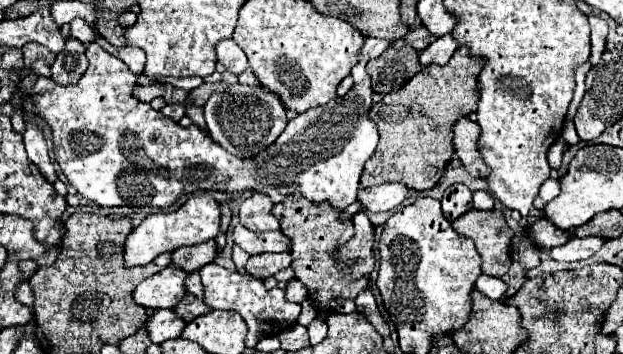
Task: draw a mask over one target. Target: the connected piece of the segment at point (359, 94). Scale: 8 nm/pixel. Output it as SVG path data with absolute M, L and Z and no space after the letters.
M364 38L362 52L358 52L358 64L352 68L354 86L344 98L334 98L328 104L328 112L324 112L324 106L308 110L304 114L298 114L294 120L288 122L284 132L278 136L278 140L266 148L256 158L236 158L222 150L220 144L216 144L210 136L198 128L188 126L182 128L178 122L166 118L162 112L152 110L148 102L124 102L122 98L98 98L90 96L86 90L78 90L78 86L64 86L68 94L54 94L54 80L52 78L38 78L32 90L22 92L24 96L30 96L34 100L34 112L48 122L52 128L52 140L54 140L54 154L56 162L60 164L64 176L68 182L88 200L96 202L98 206L156 206L156 208L168 208L172 206L182 194L198 192L198 190L228 190L232 196L238 196L236 192L242 190L258 190L268 196L274 196L274 204L282 202L284 196L306 196L310 202L324 202L328 200L332 206L344 210L356 200L360 174L364 168L364 162L374 154L378 144L378 132L372 120L368 118L370 106L372 106L372 88L370 88L370 76L366 74L366 62L370 58L380 56L388 46L392 46L392 40L382 38Z

